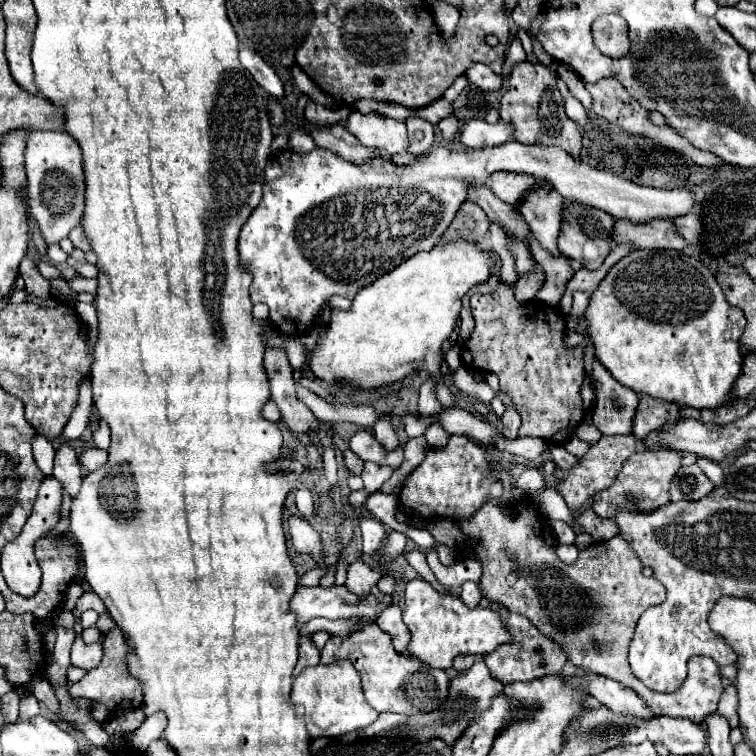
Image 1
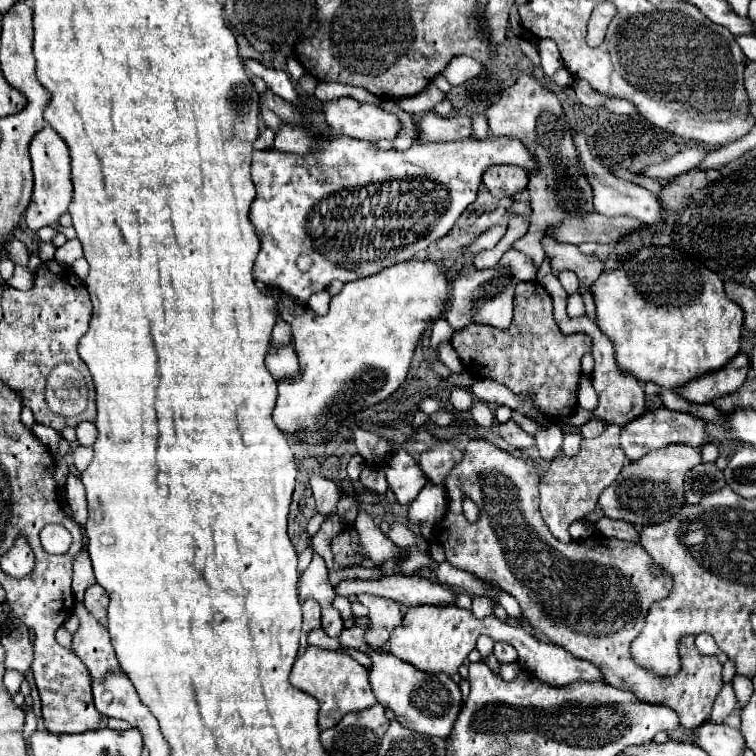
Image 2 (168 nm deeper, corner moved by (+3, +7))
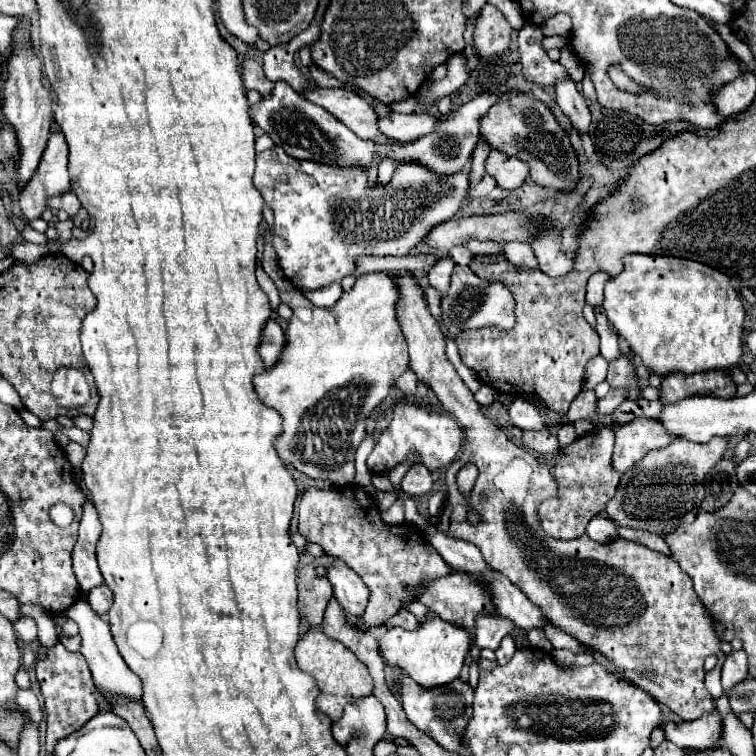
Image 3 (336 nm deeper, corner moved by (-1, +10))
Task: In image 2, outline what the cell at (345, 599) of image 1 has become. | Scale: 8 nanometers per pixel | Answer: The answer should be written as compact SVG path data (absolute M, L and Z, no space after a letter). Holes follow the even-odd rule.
M391 575L391 577L381 577L377 581L361 581L361 579L351 579L351 581L341 581L335 587L337 595L343 597L357 597L361 593L377 595L377 597L387 597L405 605L451 605L455 601L455 591L439 585L435 581L423 579L423 577L405 577L405 575Z

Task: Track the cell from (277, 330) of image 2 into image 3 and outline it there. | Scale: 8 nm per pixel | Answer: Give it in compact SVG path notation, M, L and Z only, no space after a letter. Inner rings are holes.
M257 264L257 282L259 282L259 286L261 286L261 290L269 296L269 302L271 302L271 306L273 306L273 314L271 314L271 318L273 320L277 320L277 312L275 312L275 308L281 304L281 298L279 298L279 290L275 288L275 284L273 284L273 280L263 272L263 268L261 268L261 264Z

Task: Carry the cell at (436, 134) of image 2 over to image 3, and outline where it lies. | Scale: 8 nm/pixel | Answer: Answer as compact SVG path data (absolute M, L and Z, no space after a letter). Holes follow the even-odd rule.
M413 112L413 114L387 114L377 118L379 132L397 142L413 142L419 136L425 136L433 130L437 124L437 118L425 114L425 112Z

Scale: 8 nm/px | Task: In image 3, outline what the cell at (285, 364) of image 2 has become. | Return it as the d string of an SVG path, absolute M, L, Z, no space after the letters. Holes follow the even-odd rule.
M269 318L263 326L263 334L259 342L259 356L267 368L275 366L275 362L283 352L283 346L285 346L285 332L275 320Z

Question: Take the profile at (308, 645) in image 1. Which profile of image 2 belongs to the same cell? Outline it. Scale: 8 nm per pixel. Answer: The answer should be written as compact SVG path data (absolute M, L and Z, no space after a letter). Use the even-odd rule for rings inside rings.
M307 599L302 604L302 636L300 638L299 652L302 654L307 648L307 635L313 631L313 629L319 629L321 627L321 607L317 605L317 601L313 599Z

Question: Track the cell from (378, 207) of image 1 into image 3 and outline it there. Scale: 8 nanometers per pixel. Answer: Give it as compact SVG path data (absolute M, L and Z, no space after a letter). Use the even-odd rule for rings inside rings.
M273 146L271 150L265 150L261 154L257 154L257 168L255 168L255 174L253 174L253 184L257 186L257 190L261 192L263 200L267 200L267 204L271 206L273 214L275 214L275 234L271 234L271 244L277 252L277 264L279 268L283 270L283 274L297 286L297 288L303 288L303 290L317 290L317 288L323 288L323 286L329 286L333 282L341 282L347 274L355 274L355 260L359 256L405 256L409 254L411 248L415 248L423 238L425 234L435 226L435 224L441 224L449 218L453 218L457 214L457 210L461 208L465 196L467 196L467 190L469 190L469 172L463 170L459 174L453 174L449 178L437 178L435 174L431 174L425 166L419 166L419 164L399 164L395 174L393 174L393 180L387 184L387 186L373 186L369 188L367 186L367 172L363 168L335 168L335 166L327 166L327 164L319 164L319 162L309 162L309 160L297 160L297 158L289 158L279 146Z

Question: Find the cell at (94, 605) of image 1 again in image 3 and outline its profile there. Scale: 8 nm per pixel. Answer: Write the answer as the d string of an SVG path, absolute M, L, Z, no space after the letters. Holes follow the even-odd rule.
M101 584L101 586L97 586L97 588L93 588L91 592L89 592L89 604L91 604L91 608L99 614L99 616L105 616L107 612L109 612L109 608L111 608L111 602L113 602L113 592L109 590L109 586L107 584Z

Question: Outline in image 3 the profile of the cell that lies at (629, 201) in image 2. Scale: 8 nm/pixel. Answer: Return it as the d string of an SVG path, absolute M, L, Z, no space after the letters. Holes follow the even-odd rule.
M563 78L555 86L555 102L561 106L563 114L571 120L573 128L579 132L587 132L591 124L591 112L587 108L587 102L583 94L579 94L575 82L571 78Z

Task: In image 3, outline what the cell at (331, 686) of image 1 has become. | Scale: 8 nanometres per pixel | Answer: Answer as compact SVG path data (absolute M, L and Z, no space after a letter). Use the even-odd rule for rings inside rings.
M311 628L303 636L299 636L295 646L295 658L299 668L317 680L317 686L319 686L317 708L325 712L333 722L341 718L345 704L355 702L363 696L369 696L373 690L373 682L369 678L367 666L351 650L341 646L341 642L329 638L323 630Z

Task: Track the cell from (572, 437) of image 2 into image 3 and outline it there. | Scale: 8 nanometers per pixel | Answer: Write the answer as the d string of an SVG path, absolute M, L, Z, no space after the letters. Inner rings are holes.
M563 424L559 430L557 430L557 438L559 438L559 444L561 448L569 446L577 436L575 436L575 428L571 424Z

